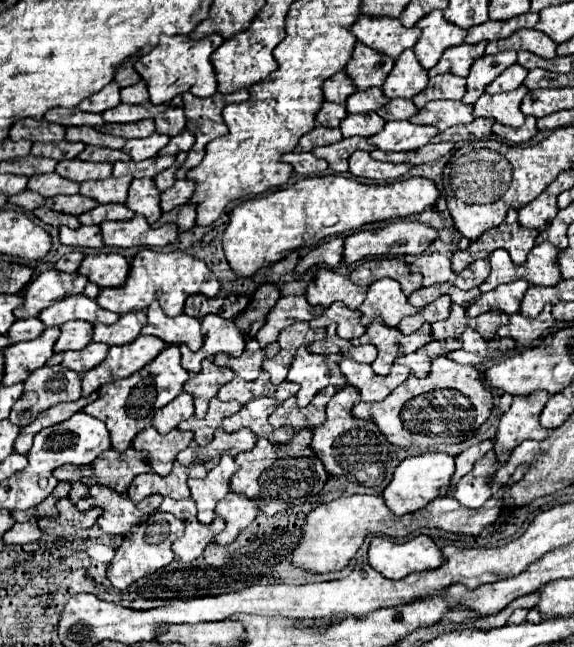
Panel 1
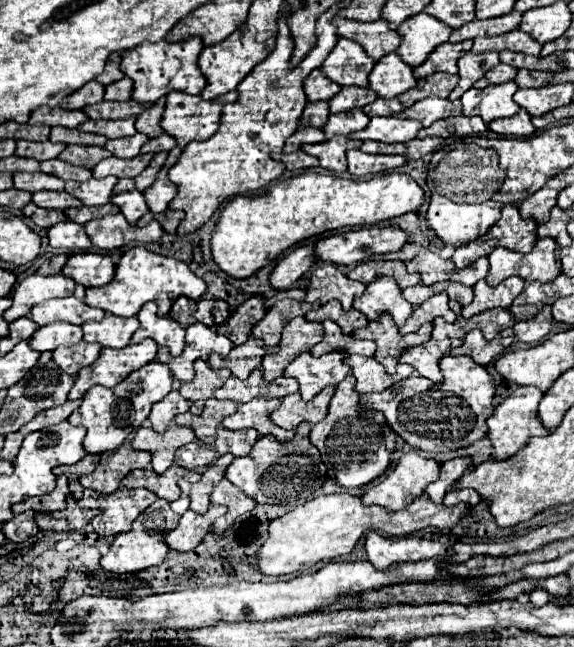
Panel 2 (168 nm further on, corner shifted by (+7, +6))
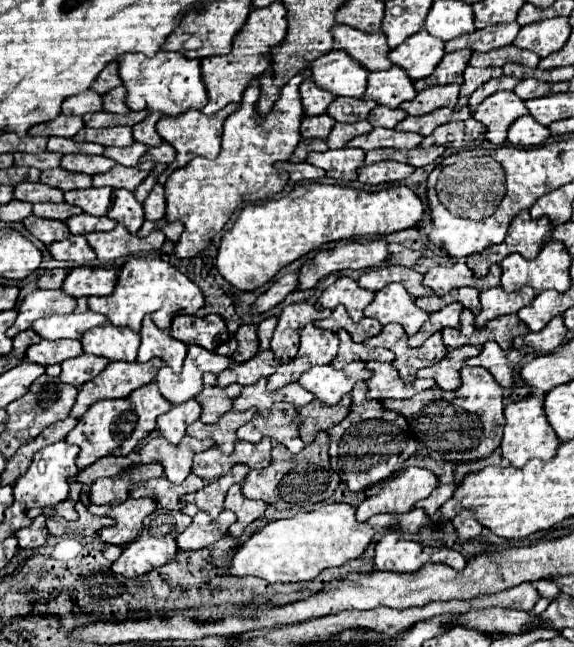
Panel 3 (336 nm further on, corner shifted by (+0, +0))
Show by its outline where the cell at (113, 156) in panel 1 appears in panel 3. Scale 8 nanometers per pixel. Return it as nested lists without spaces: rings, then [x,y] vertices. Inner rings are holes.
[[[69,154],[69,156],[63,156],[61,160],[61,166],[65,170],[71,170],[71,172],[83,172],[83,174],[99,174],[99,172],[107,172],[115,166],[113,160],[105,158],[105,156],[85,156],[85,154]]]

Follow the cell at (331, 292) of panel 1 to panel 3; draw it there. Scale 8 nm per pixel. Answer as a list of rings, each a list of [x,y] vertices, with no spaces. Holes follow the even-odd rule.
[[[341,276],[337,278],[329,288],[323,290],[323,294],[319,296],[319,304],[323,308],[331,308],[335,310],[339,304],[343,304],[349,312],[349,316],[359,322],[363,318],[363,308],[375,298],[373,292],[359,288],[359,284],[353,278]]]

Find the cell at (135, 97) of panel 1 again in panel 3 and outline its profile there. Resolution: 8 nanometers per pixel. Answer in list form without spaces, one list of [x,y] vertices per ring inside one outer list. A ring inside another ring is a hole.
[[[119,86],[113,92],[107,92],[101,96],[103,98],[103,110],[107,112],[115,112],[115,114],[125,114],[129,112],[129,108],[125,106],[125,88]]]

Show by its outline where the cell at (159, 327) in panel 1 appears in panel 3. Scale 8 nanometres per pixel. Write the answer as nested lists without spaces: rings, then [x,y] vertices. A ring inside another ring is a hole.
[[[151,316],[143,318],[139,336],[141,336],[141,348],[139,348],[137,362],[149,362],[155,356],[161,358],[169,368],[173,368],[175,374],[181,372],[183,358],[187,354],[187,346],[183,342],[171,338],[167,330],[159,330],[153,324]]]

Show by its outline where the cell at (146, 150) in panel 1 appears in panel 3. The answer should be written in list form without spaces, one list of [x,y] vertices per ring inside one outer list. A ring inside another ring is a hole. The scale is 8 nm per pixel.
[[[135,142],[135,144],[131,144],[131,146],[127,146],[127,148],[105,148],[103,156],[115,160],[115,162],[121,164],[121,166],[137,166],[137,164],[139,164],[139,158],[141,158],[145,152],[147,152],[147,146]]]

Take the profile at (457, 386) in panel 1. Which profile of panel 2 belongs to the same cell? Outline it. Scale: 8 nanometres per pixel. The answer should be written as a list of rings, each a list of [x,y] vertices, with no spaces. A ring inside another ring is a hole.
[[[446,356],[440,360],[444,380],[440,384],[422,376],[396,382],[390,390],[360,396],[360,406],[384,414],[386,424],[412,448],[428,452],[450,452],[480,440],[486,434],[486,418],[494,412],[494,380],[484,366],[466,356]]]

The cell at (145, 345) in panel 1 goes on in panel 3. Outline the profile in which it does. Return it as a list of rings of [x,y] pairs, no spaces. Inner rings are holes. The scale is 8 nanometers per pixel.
[[[153,358],[145,364],[141,362],[109,362],[109,366],[93,378],[89,384],[83,384],[77,396],[77,402],[71,410],[73,418],[81,418],[87,408],[105,398],[127,398],[133,390],[155,380],[157,370],[163,366],[161,360]]]

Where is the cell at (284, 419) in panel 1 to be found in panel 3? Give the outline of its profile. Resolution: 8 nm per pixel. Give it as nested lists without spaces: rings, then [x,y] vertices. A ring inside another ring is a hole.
[[[349,394],[345,398],[341,398],[341,402],[335,406],[327,406],[317,398],[313,402],[309,402],[307,406],[303,406],[297,414],[303,420],[299,426],[303,442],[309,444],[317,436],[317,432],[329,430],[335,424],[339,424],[343,418],[347,418],[349,408],[351,408],[351,396]]]

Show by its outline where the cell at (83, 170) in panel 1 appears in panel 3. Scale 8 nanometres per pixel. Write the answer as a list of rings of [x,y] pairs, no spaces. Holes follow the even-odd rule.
[[[63,168],[43,170],[41,182],[45,182],[51,188],[59,188],[63,192],[77,190],[77,188],[91,188],[91,176],[89,174],[73,174],[73,172],[67,172]]]

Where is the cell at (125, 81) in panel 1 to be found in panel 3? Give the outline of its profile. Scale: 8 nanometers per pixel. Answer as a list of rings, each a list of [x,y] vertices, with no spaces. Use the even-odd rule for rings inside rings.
[[[111,62],[111,64],[109,64],[107,68],[103,68],[101,74],[95,78],[95,82],[91,84],[91,90],[95,90],[97,94],[105,94],[105,92],[109,92],[109,90],[113,90],[113,88],[117,88],[117,86],[121,86],[121,78],[119,78],[119,74],[117,74],[117,64]]]

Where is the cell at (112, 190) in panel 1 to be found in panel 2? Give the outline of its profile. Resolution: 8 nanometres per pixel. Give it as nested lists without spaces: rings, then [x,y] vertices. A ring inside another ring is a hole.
[[[106,176],[102,180],[90,178],[86,182],[66,182],[66,190],[74,194],[78,200],[82,200],[86,206],[102,206],[110,202],[112,190],[116,186],[118,178],[116,176]]]

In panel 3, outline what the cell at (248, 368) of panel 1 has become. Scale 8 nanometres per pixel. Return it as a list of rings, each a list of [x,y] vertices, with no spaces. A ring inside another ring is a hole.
[[[259,354],[259,358],[261,358],[263,362],[257,362],[255,358],[251,358],[251,360],[247,360],[247,362],[241,362],[241,364],[233,362],[227,370],[223,370],[223,372],[217,376],[217,384],[219,384],[221,388],[225,388],[225,386],[229,386],[229,384],[233,384],[233,382],[237,382],[237,384],[241,384],[241,386],[249,386],[249,384],[257,382],[257,380],[263,378],[263,376],[271,376],[271,374],[277,370],[279,362],[273,362],[273,358],[267,360],[263,354]]]

